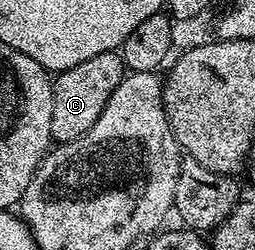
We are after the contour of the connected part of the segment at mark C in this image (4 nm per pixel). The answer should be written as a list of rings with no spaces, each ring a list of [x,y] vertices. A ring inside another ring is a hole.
[[[118,51],[92,55],[92,59],[84,59],[84,63],[76,63],[76,67],[61,70],[53,78],[51,142],[65,143],[80,139],[80,135],[84,135],[88,127],[92,127],[92,123],[100,119],[100,111],[104,111],[112,91],[120,87],[127,72],[121,52]]]

